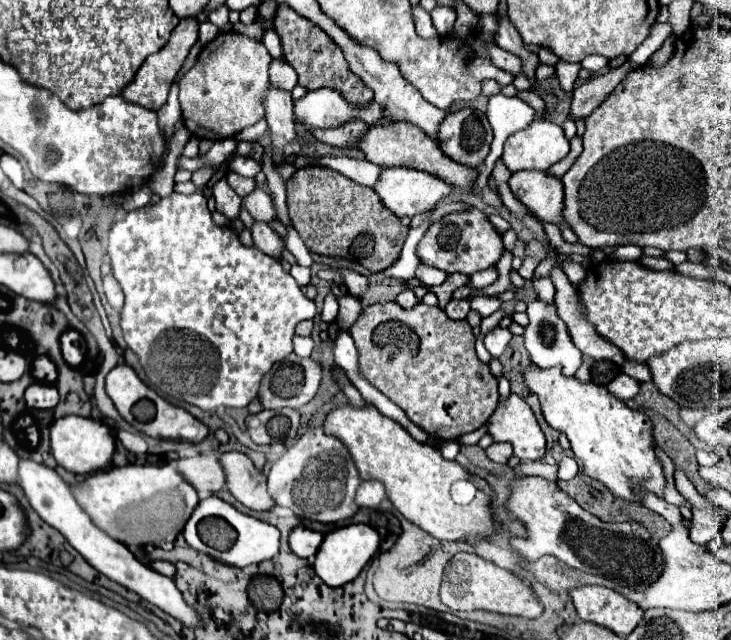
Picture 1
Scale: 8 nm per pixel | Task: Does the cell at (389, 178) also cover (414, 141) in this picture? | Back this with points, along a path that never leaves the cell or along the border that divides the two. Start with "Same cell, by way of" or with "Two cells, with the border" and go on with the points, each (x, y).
Two cells, with the border (382, 168), (407, 167), (418, 169), (418, 171), (425, 171), (430, 175), (438, 176), (455, 188)

